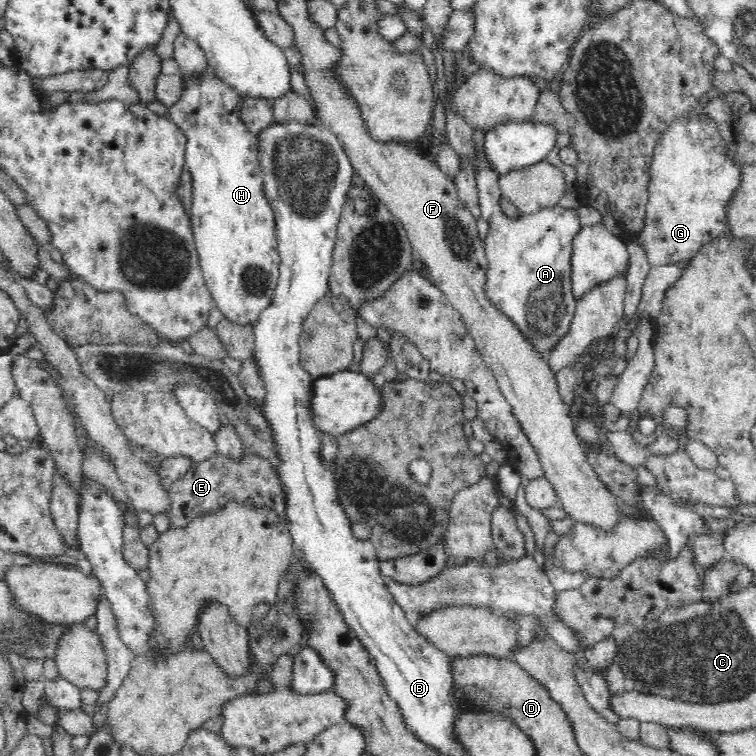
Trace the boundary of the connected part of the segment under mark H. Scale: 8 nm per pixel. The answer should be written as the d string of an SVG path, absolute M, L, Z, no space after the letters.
M210 68L202 70L196 77L188 77L188 75L180 74L181 76L181 96L177 102L167 108L165 117L173 123L174 126L180 128L180 132L185 135L185 156L184 168L188 169L190 179L192 179L192 200L189 212L189 221L191 222L194 244L199 256L199 265L201 266L203 277L207 283L210 294L214 299L215 306L221 311L223 316L236 324L254 323L260 311L268 306L272 300L279 276L280 255L277 249L277 234L274 211L271 204L268 202L263 185L263 174L261 173L260 162L260 136L258 133L252 132L242 121L242 99L243 96L236 88L228 85L224 80L218 79L216 74Z

